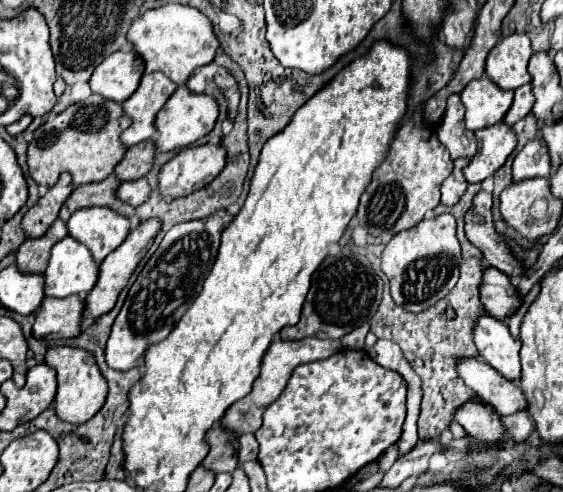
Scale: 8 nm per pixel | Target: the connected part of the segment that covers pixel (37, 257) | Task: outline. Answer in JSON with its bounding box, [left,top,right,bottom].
[16,220,68,274]

